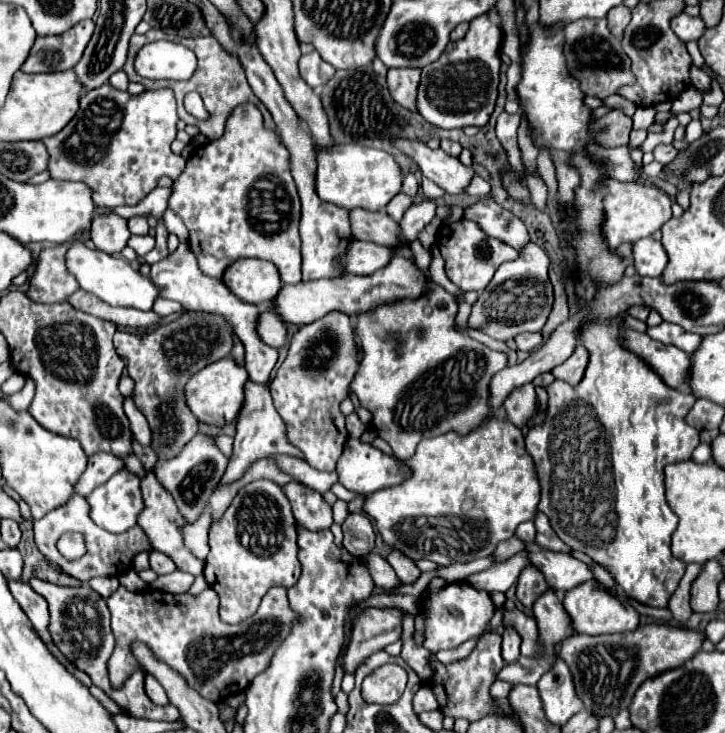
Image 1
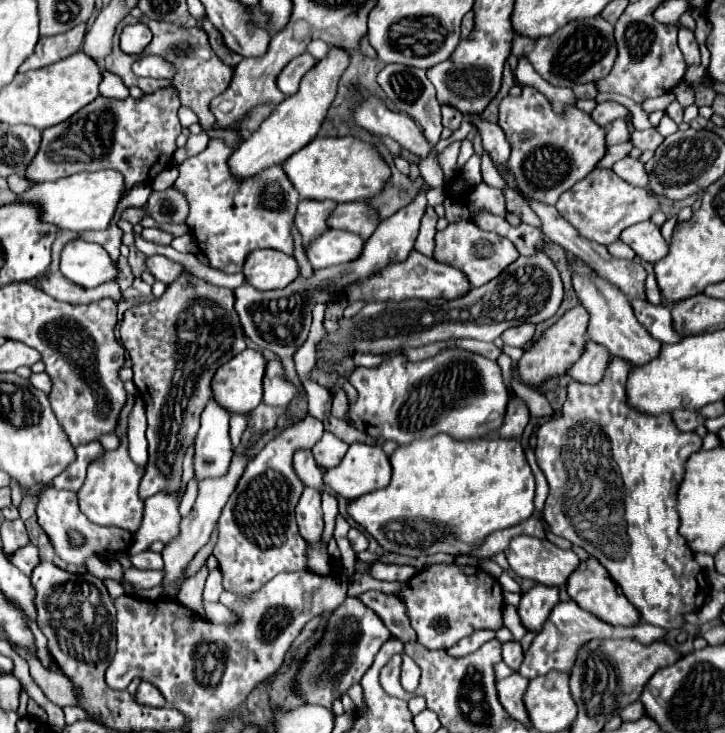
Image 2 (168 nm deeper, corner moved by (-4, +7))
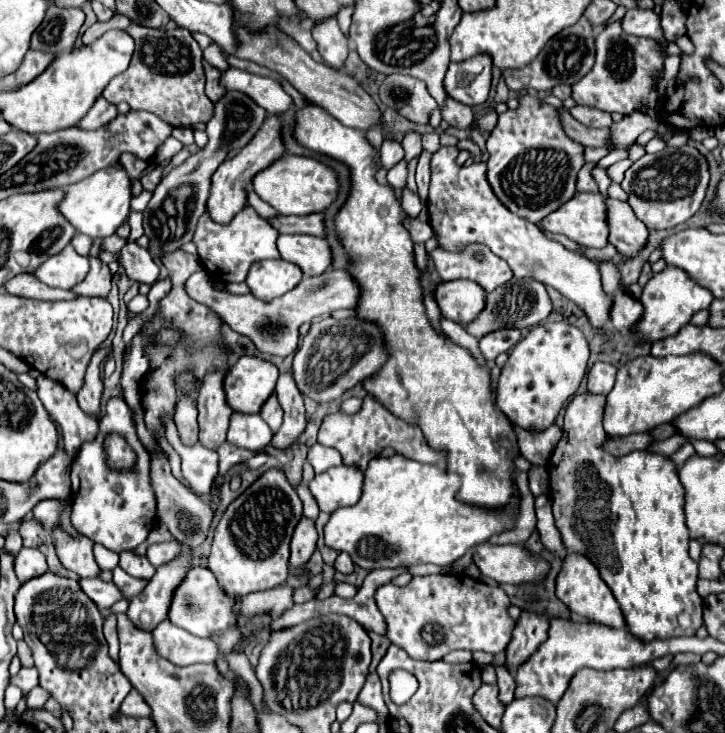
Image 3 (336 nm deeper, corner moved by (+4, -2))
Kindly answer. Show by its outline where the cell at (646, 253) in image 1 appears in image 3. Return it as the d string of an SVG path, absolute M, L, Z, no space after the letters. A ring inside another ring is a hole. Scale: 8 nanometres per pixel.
M606 196L606 208L608 208L608 228L610 228L608 242L628 258L636 256L644 248L648 238L646 224L636 218L628 202Z

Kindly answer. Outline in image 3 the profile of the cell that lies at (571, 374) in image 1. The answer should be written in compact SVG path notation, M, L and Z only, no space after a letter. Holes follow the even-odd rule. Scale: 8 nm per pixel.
M596 362L588 372L588 390L592 394L608 394L616 380L616 368L606 362Z

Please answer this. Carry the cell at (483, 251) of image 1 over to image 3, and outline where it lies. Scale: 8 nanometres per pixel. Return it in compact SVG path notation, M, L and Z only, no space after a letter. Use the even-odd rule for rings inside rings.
M480 244L454 254L436 248L432 252L432 260L444 282L468 278L478 282L486 292L492 292L496 286L502 286L512 278L512 270L508 268L508 264Z

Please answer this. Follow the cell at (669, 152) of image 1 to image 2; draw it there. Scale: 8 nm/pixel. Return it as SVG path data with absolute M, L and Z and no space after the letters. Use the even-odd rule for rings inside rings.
M652 127L646 131L632 131L630 141L634 143L634 147L638 147L642 151L656 151L656 147L660 147L664 137L658 133L658 129Z

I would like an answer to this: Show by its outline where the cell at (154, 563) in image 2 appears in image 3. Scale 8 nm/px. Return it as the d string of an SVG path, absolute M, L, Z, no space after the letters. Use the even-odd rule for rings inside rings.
M116 568L116 570L114 570L112 582L116 584L116 588L120 588L120 592L122 592L122 596L124 596L126 600L134 598L134 596L146 586L146 580L132 578L132 576L128 576L126 572L122 572L122 568Z

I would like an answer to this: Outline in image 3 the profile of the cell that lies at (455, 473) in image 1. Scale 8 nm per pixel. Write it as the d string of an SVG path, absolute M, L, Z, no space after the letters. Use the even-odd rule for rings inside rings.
M378 456L368 464L368 470L364 472L360 502L350 508L338 508L336 512L330 514L330 520L324 526L324 542L328 548L334 548L336 552L346 552L352 558L352 562L364 570L398 568L412 564L448 566L460 556L464 556L468 550L472 550L476 544L482 544L490 536L508 530L518 512L516 506L514 510L512 506L508 506L496 512L474 508L470 504L456 500L458 490L460 490L458 476L446 474L446 470L442 468L420 464L404 456L392 456L392 458Z

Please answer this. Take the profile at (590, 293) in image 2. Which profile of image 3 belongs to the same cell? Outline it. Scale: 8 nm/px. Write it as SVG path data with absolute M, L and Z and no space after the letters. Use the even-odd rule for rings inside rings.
M440 146L440 150L430 158L432 182L428 214L438 246L442 250L462 252L470 244L484 244L512 268L516 278L534 278L544 286L556 288L568 300L576 302L596 328L604 326L604 322L610 318L612 296L606 296L602 290L598 266L586 256L570 252L560 242L546 238L538 224L512 214L504 204L500 204L498 196L492 194L488 184L484 162L458 166L456 156L456 146Z

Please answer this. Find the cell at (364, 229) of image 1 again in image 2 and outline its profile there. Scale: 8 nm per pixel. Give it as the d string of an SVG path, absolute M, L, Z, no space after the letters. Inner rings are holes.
M342 203L328 219L332 229L346 229L360 235L362 239L368 239L372 231L376 231L378 223L378 211L368 203Z

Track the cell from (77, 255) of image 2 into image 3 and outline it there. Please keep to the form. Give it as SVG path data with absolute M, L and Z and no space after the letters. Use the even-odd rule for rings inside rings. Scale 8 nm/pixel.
M70 244L56 256L48 258L44 264L40 264L40 270L34 274L38 276L40 282L52 286L52 288L62 288L70 290L76 284L80 284L90 270L88 258L80 256Z

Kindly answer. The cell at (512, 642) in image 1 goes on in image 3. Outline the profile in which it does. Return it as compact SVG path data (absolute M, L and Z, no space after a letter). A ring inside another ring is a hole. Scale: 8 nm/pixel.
M496 666L496 674L498 674L498 688L500 688L500 702L504 706L508 706L514 700L514 676L506 670L506 666Z

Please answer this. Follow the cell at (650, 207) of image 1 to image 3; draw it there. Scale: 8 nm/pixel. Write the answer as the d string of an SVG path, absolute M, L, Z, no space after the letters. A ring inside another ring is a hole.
M578 192L572 200L542 220L542 228L552 234L564 234L570 240L588 246L604 248L606 240L606 198L598 194Z

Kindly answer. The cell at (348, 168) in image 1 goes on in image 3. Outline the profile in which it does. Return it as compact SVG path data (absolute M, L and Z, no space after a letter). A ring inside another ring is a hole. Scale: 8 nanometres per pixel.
M286 154L252 178L252 190L264 202L268 202L278 214L302 216L302 214L314 214L326 210L338 194L338 180L332 168L328 168L326 164L308 156Z

